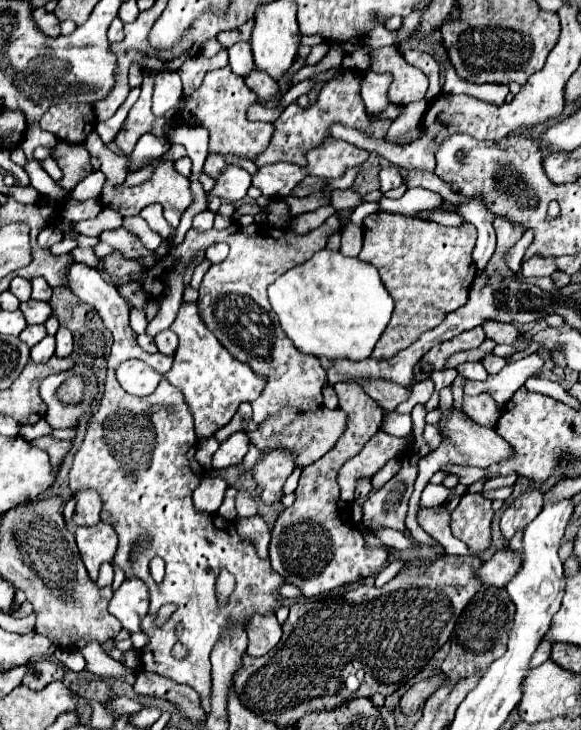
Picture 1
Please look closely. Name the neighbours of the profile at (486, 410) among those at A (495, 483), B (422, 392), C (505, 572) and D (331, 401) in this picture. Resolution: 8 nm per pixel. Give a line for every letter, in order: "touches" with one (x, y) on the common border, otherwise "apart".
A: apart
B: apart
C: apart
D: apart

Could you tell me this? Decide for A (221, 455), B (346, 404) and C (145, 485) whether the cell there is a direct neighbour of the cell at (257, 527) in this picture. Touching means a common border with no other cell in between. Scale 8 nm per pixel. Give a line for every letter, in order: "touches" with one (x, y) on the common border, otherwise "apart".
A: apart
B: touches (268, 543)
C: touches (249, 541)

